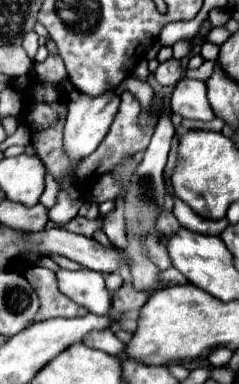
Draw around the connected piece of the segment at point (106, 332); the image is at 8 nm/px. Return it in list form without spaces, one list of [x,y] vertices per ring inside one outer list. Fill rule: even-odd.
[[[103,329],[103,331],[89,331],[83,339],[83,343],[91,349],[99,349],[103,353],[109,353],[109,355],[123,355],[123,349],[125,349],[125,343],[119,341],[111,329]]]

